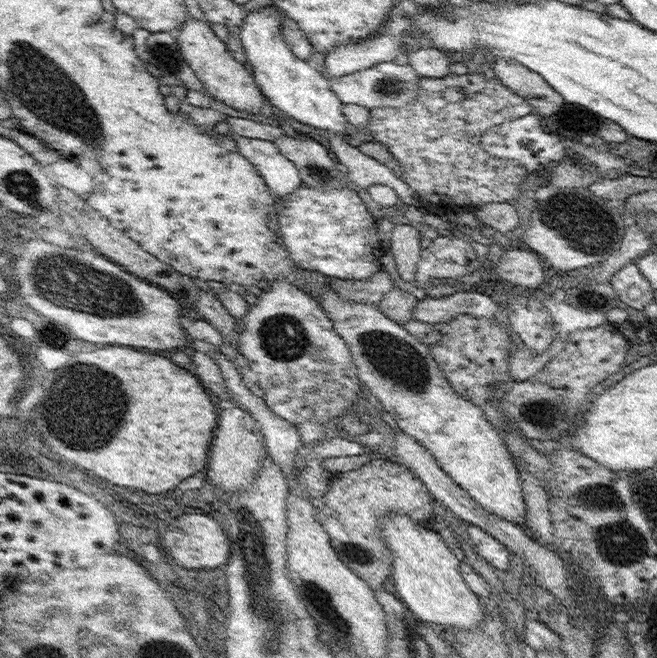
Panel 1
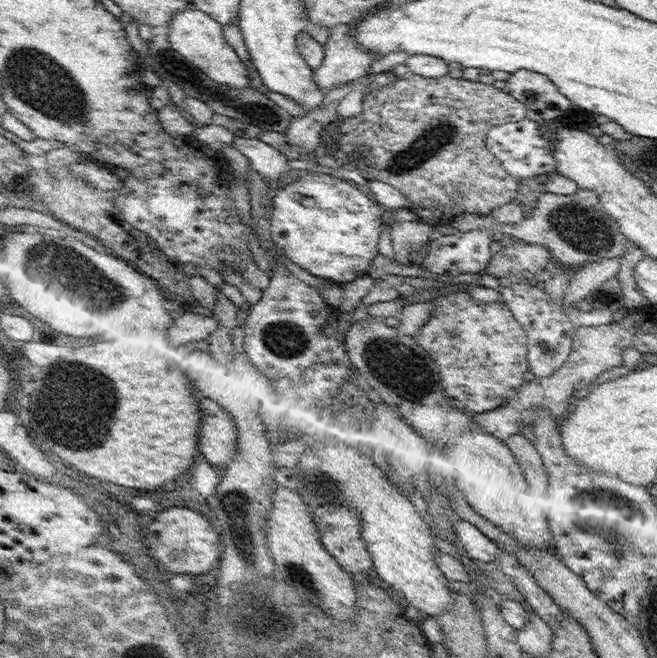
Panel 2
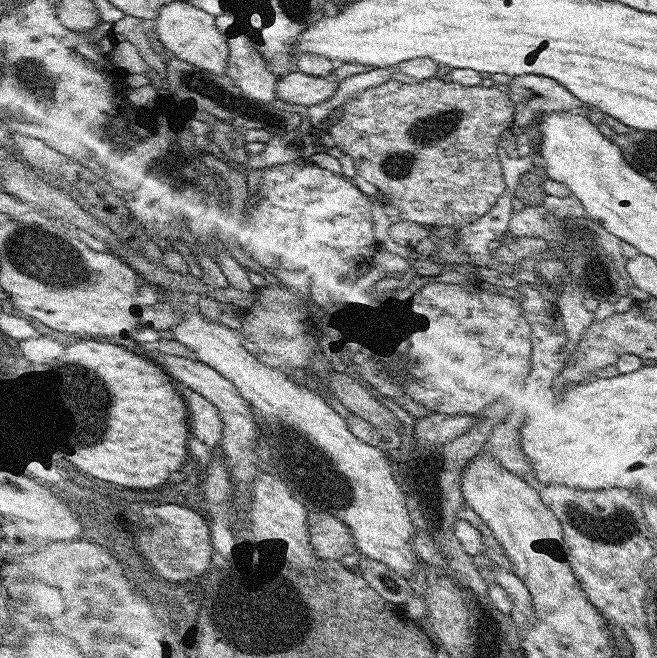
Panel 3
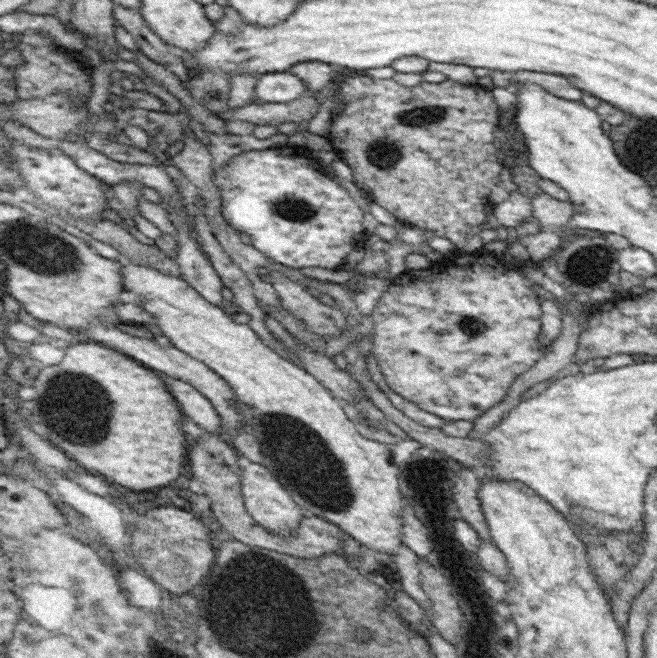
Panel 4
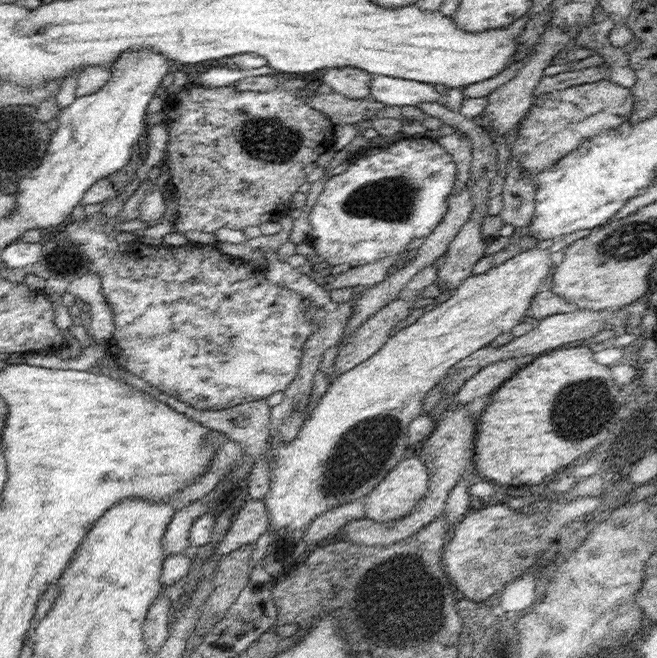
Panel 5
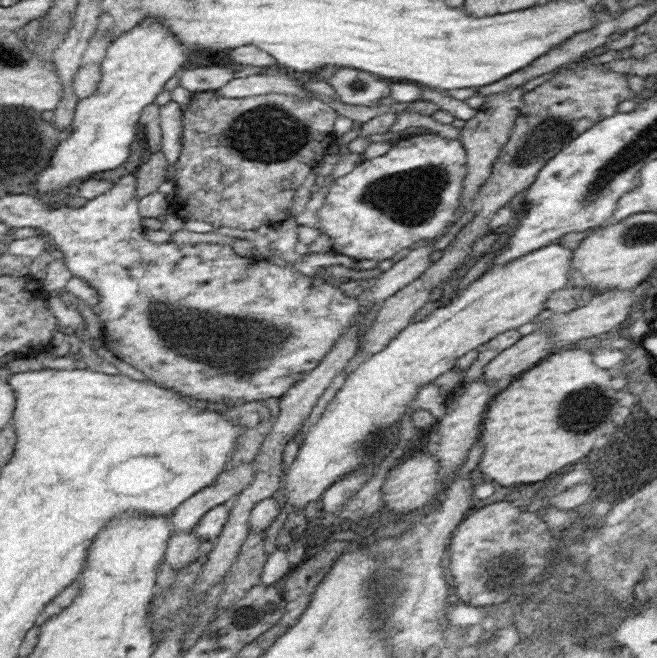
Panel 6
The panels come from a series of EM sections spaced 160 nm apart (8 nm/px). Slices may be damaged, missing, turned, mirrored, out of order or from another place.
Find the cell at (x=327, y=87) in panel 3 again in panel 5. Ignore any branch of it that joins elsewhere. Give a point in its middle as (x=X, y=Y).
(x=394, y=92)

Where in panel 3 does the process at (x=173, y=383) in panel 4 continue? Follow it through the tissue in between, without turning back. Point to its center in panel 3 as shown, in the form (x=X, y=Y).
(x=205, y=423)

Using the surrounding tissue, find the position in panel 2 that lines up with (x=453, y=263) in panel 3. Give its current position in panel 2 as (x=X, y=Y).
(x=453, y=262)

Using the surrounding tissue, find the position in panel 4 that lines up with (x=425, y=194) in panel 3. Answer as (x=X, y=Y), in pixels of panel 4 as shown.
(x=420, y=191)

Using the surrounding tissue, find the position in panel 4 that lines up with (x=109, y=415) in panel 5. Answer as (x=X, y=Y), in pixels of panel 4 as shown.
(x=547, y=415)

